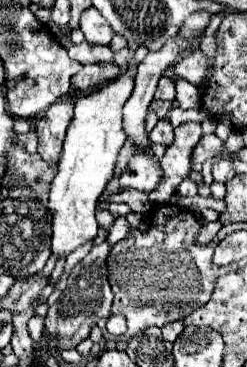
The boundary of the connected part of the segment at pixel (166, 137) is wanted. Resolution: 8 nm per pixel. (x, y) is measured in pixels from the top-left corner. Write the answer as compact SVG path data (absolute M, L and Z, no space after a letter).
M158 121L156 127L150 131L150 143L160 143L170 147L174 139L174 127L168 121Z

